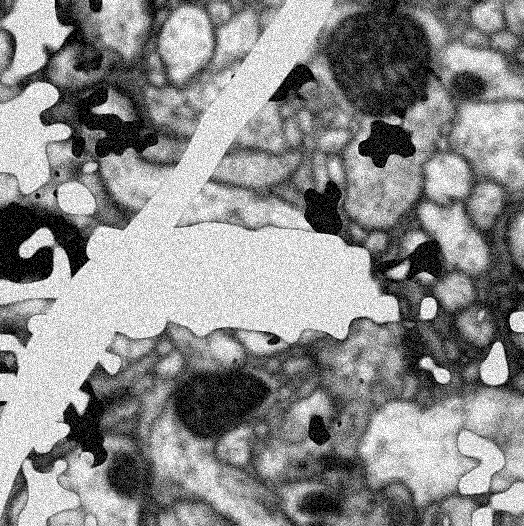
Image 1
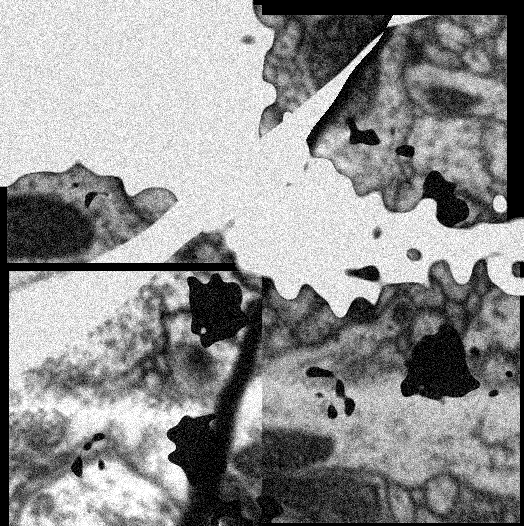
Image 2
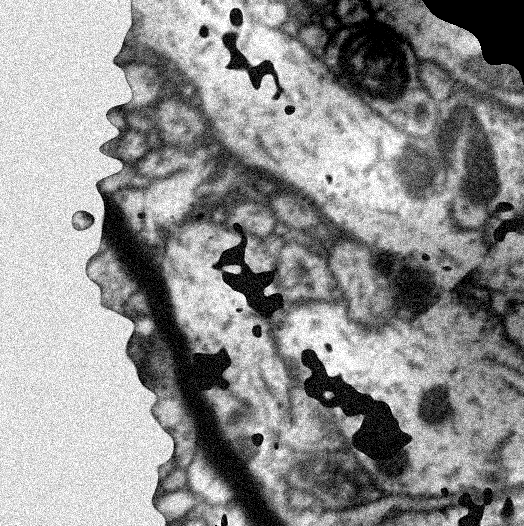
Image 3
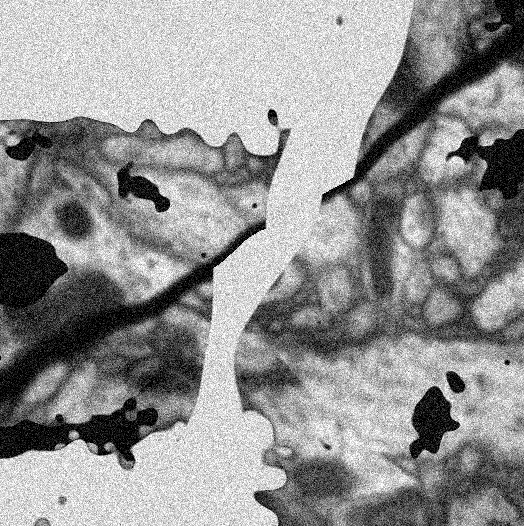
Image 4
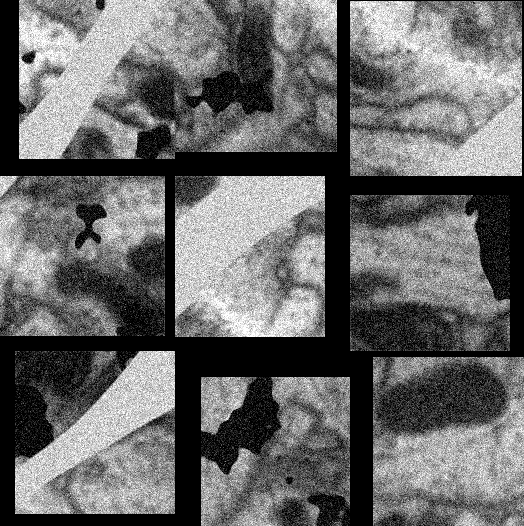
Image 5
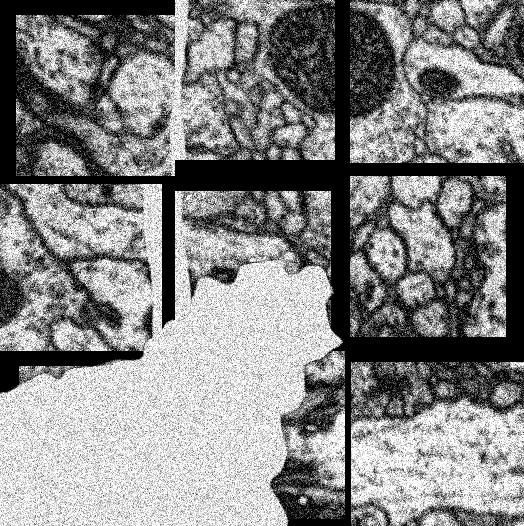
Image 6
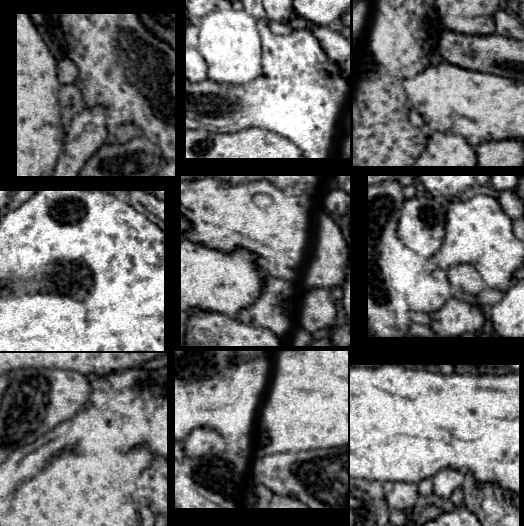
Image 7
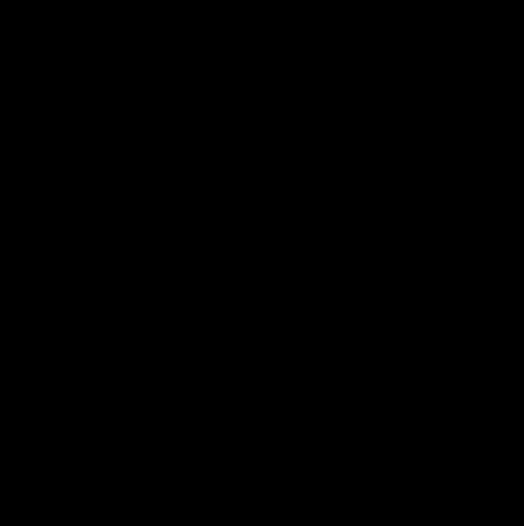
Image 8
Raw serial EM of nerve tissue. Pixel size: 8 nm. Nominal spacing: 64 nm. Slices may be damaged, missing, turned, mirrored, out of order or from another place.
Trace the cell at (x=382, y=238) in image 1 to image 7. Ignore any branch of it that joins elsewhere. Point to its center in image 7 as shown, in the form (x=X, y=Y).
(x=338, y=202)

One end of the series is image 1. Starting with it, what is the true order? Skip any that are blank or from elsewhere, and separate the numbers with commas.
1, 6, 2, 5, 4, 7, 3

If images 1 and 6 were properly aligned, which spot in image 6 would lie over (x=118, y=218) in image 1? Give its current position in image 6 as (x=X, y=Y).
(x=48, y=262)

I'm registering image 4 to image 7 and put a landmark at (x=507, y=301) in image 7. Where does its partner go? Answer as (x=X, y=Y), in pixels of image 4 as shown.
(x=485, y=294)

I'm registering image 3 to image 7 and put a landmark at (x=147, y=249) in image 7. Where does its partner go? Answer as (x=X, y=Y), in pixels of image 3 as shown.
(x=357, y=379)

